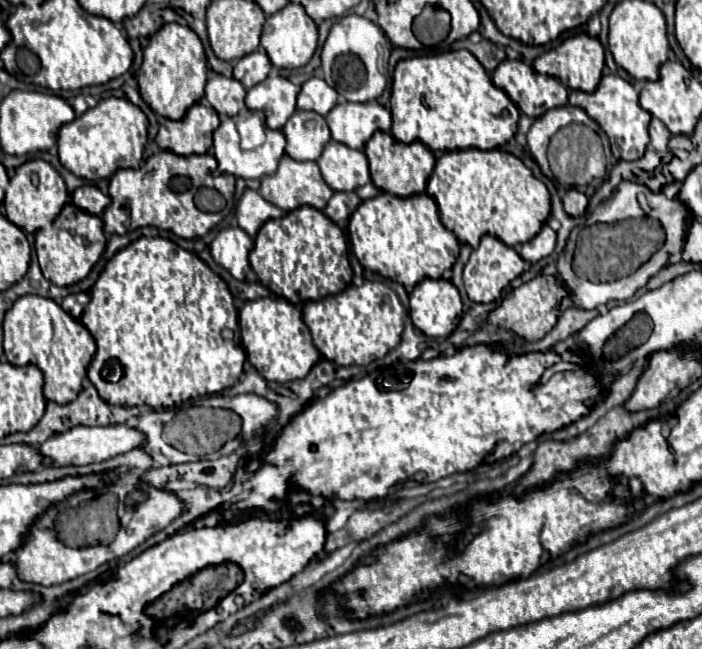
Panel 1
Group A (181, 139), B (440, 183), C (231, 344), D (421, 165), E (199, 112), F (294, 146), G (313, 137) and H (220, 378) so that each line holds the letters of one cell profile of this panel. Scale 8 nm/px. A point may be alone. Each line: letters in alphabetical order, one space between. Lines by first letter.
A E
B
C H
D
F G

